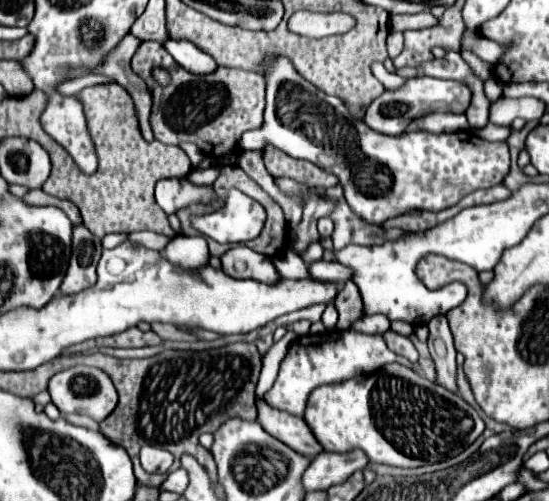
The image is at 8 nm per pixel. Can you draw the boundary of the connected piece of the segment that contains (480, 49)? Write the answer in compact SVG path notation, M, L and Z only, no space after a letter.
M469 29L465 31L465 37L463 37L463 49L471 49L475 51L483 61L495 65L503 55L505 55L505 45L499 45L491 39L485 39L485 37L475 37Z

